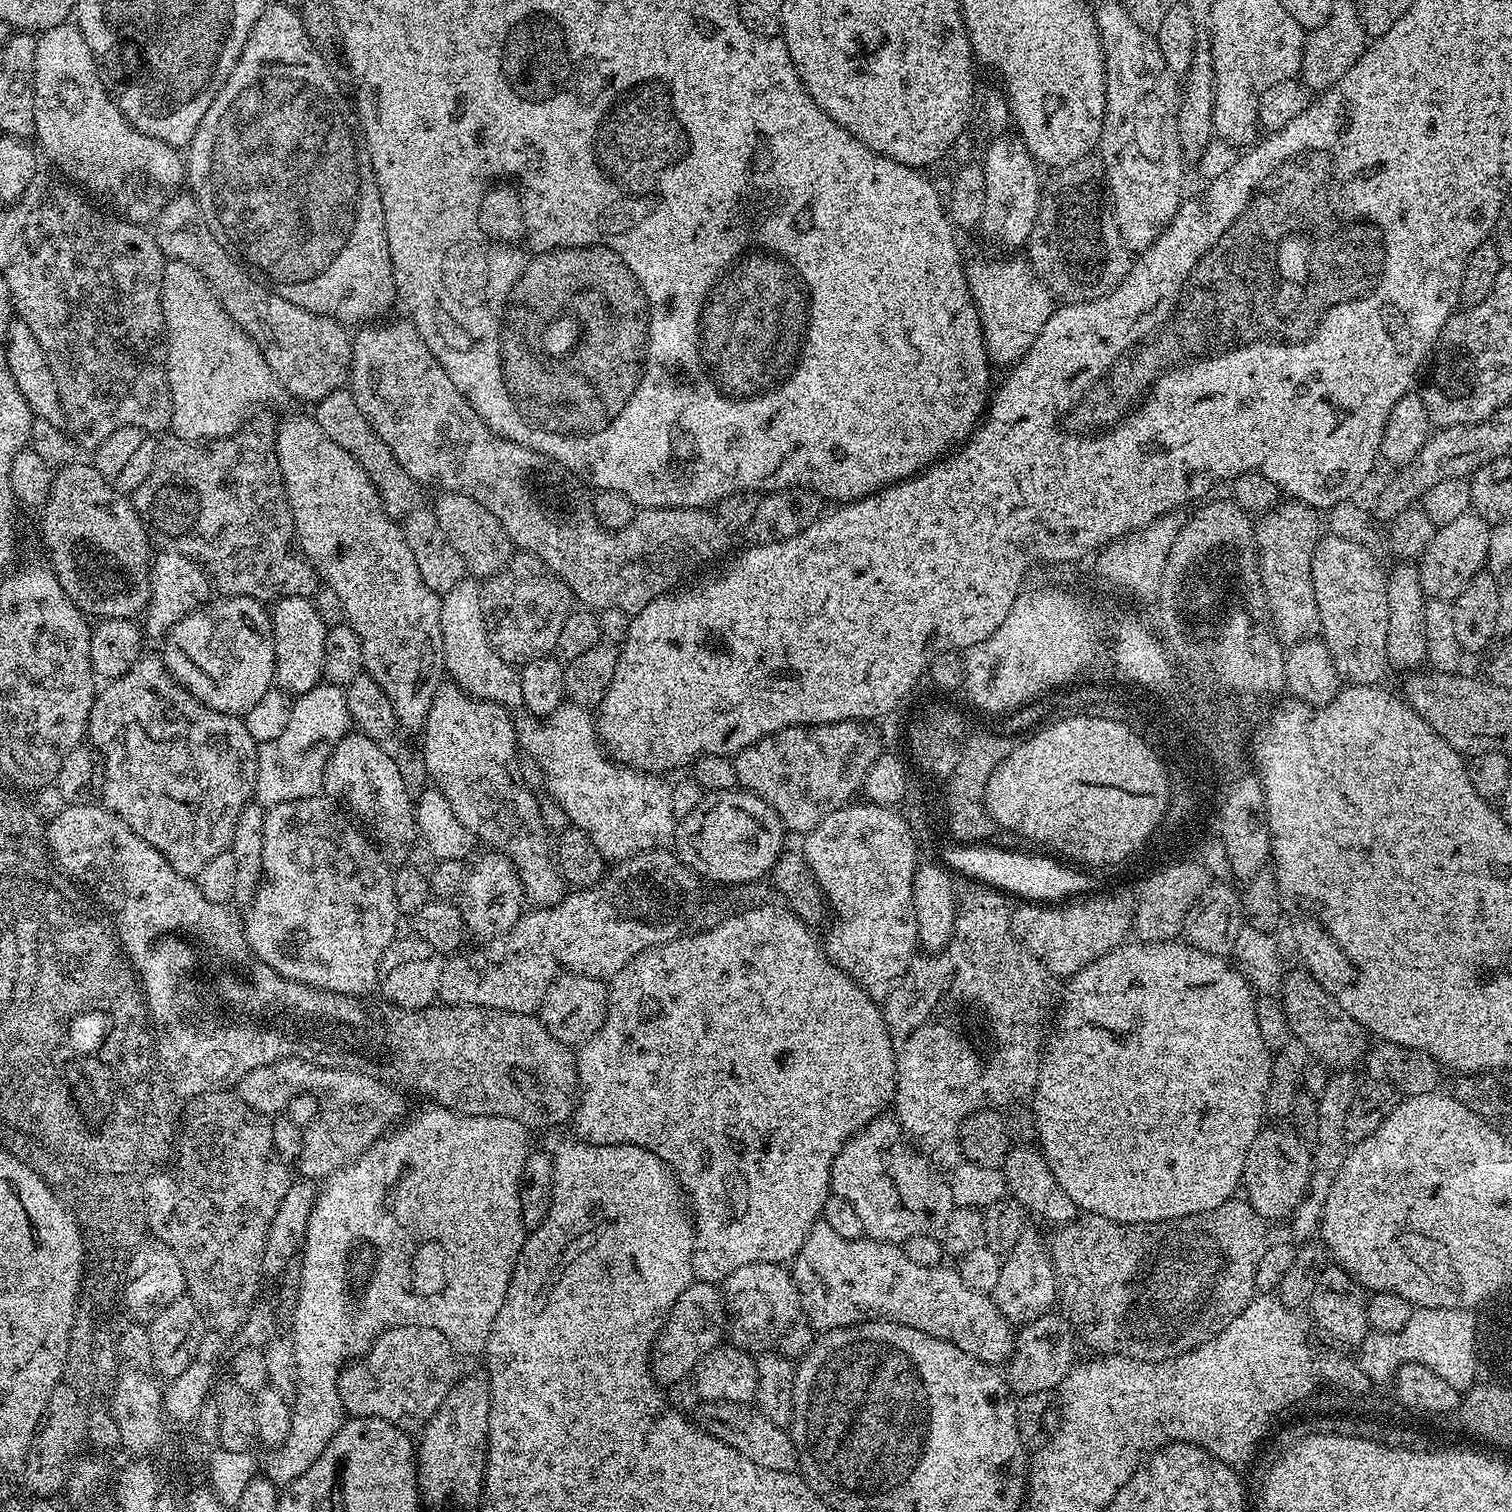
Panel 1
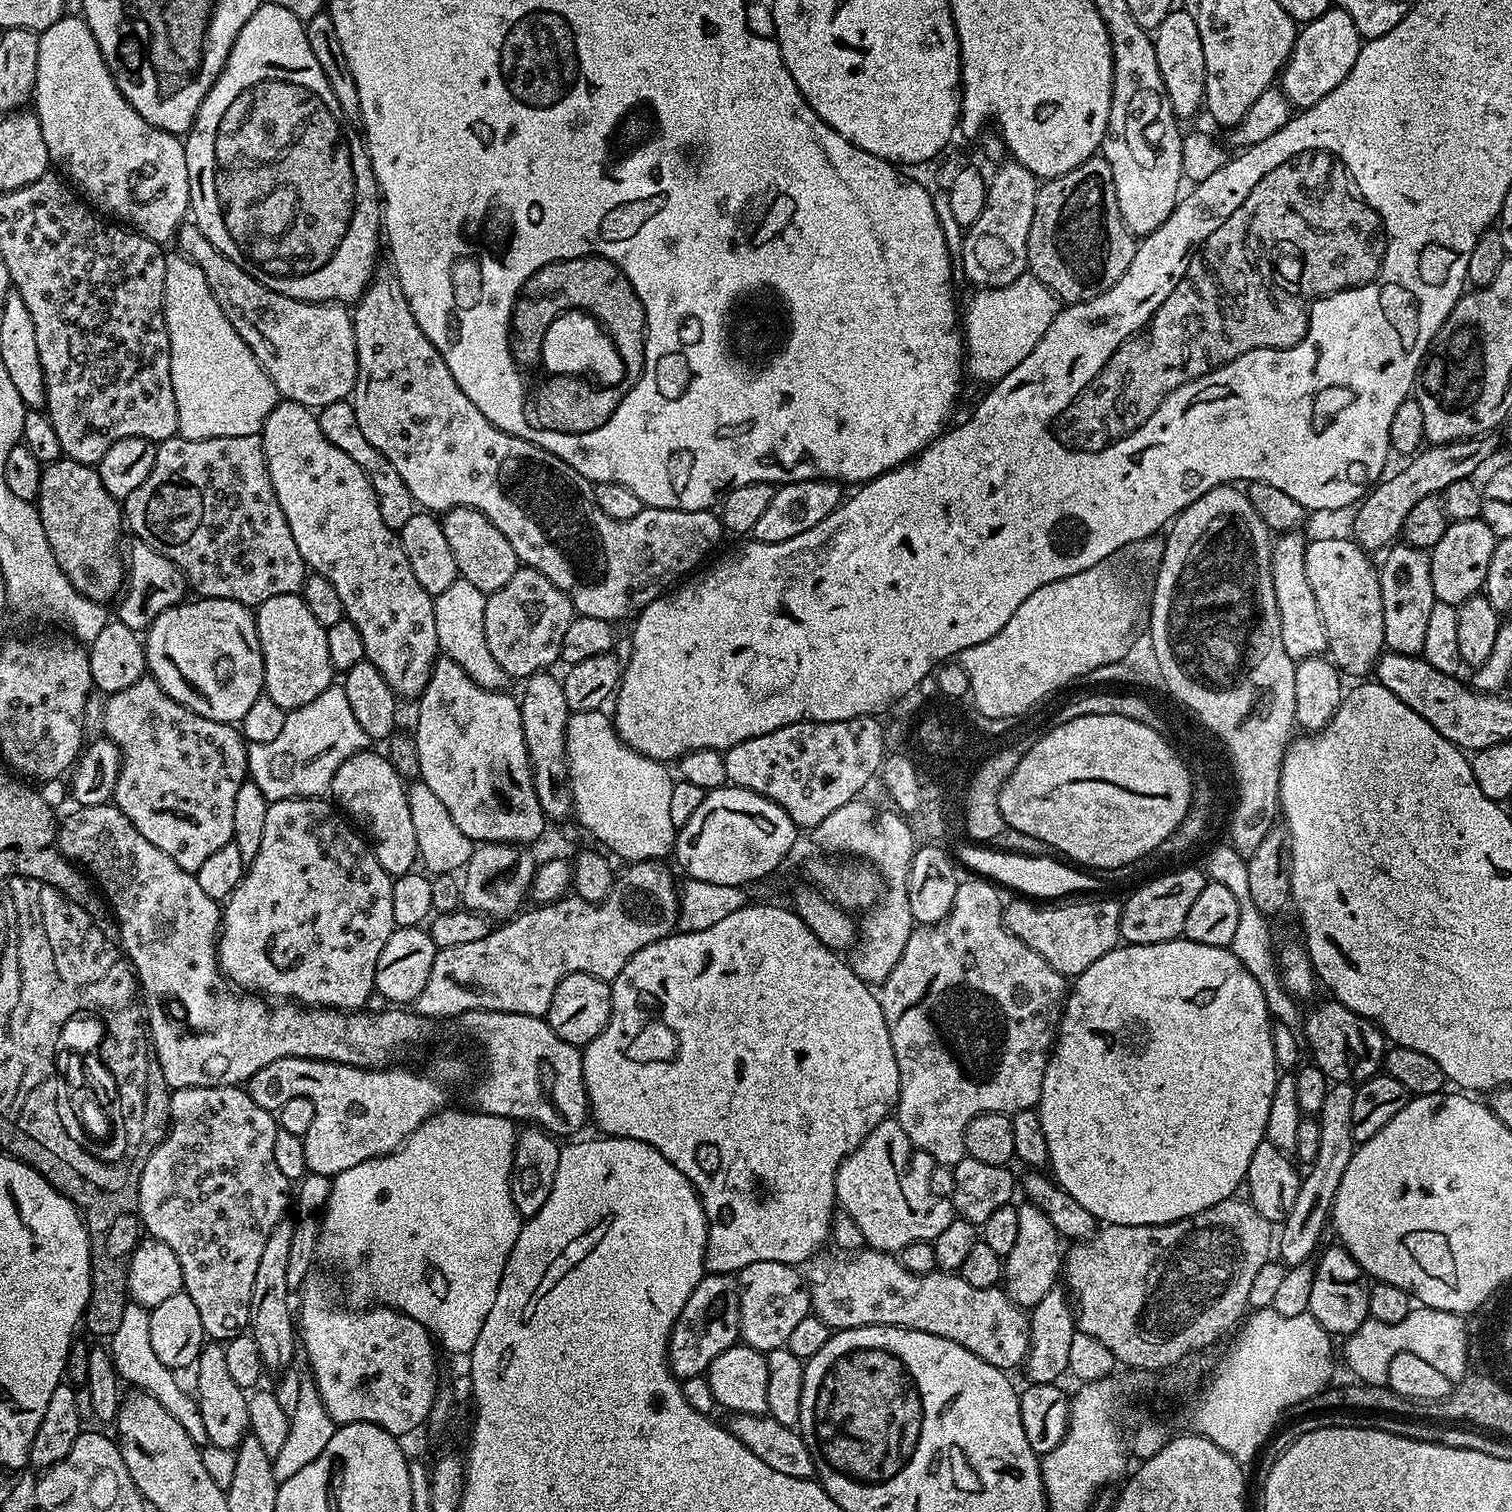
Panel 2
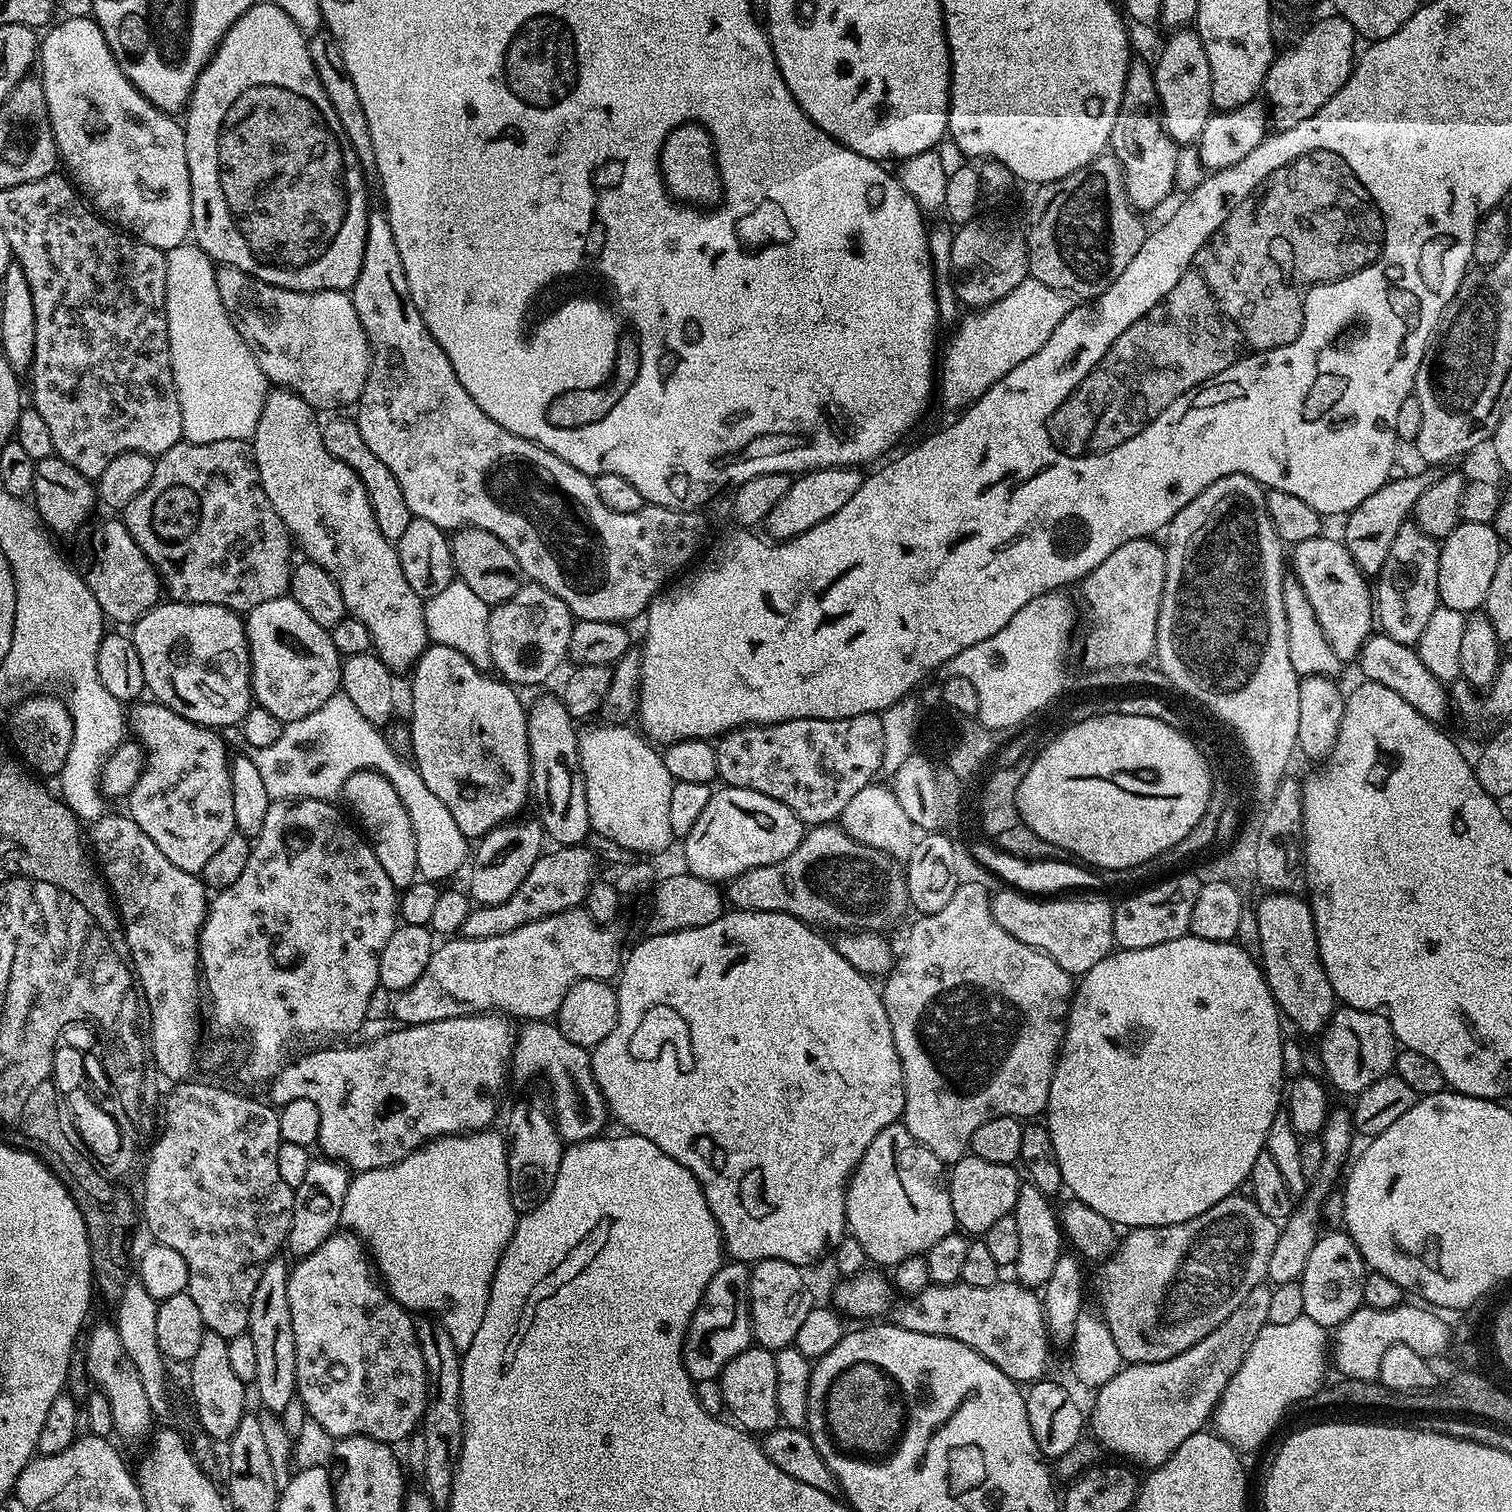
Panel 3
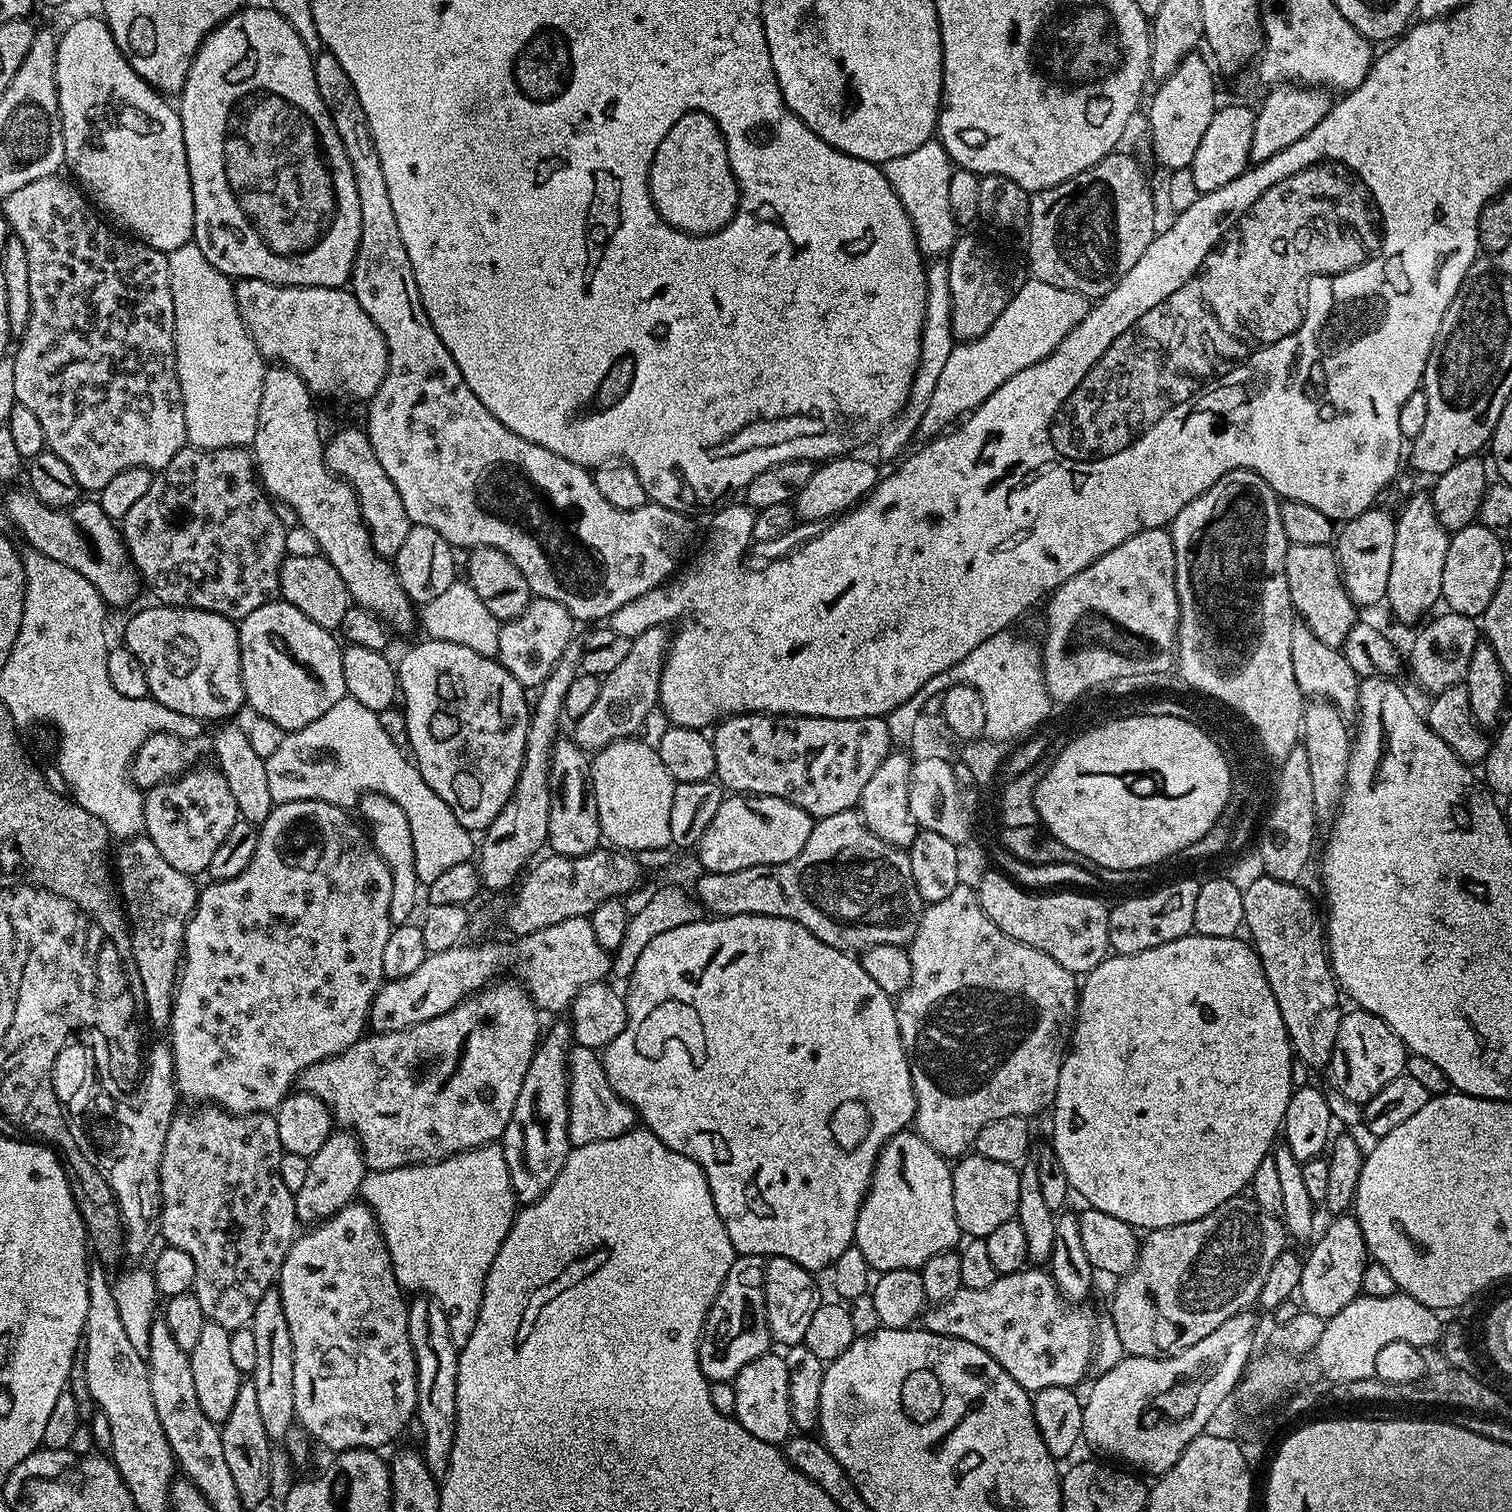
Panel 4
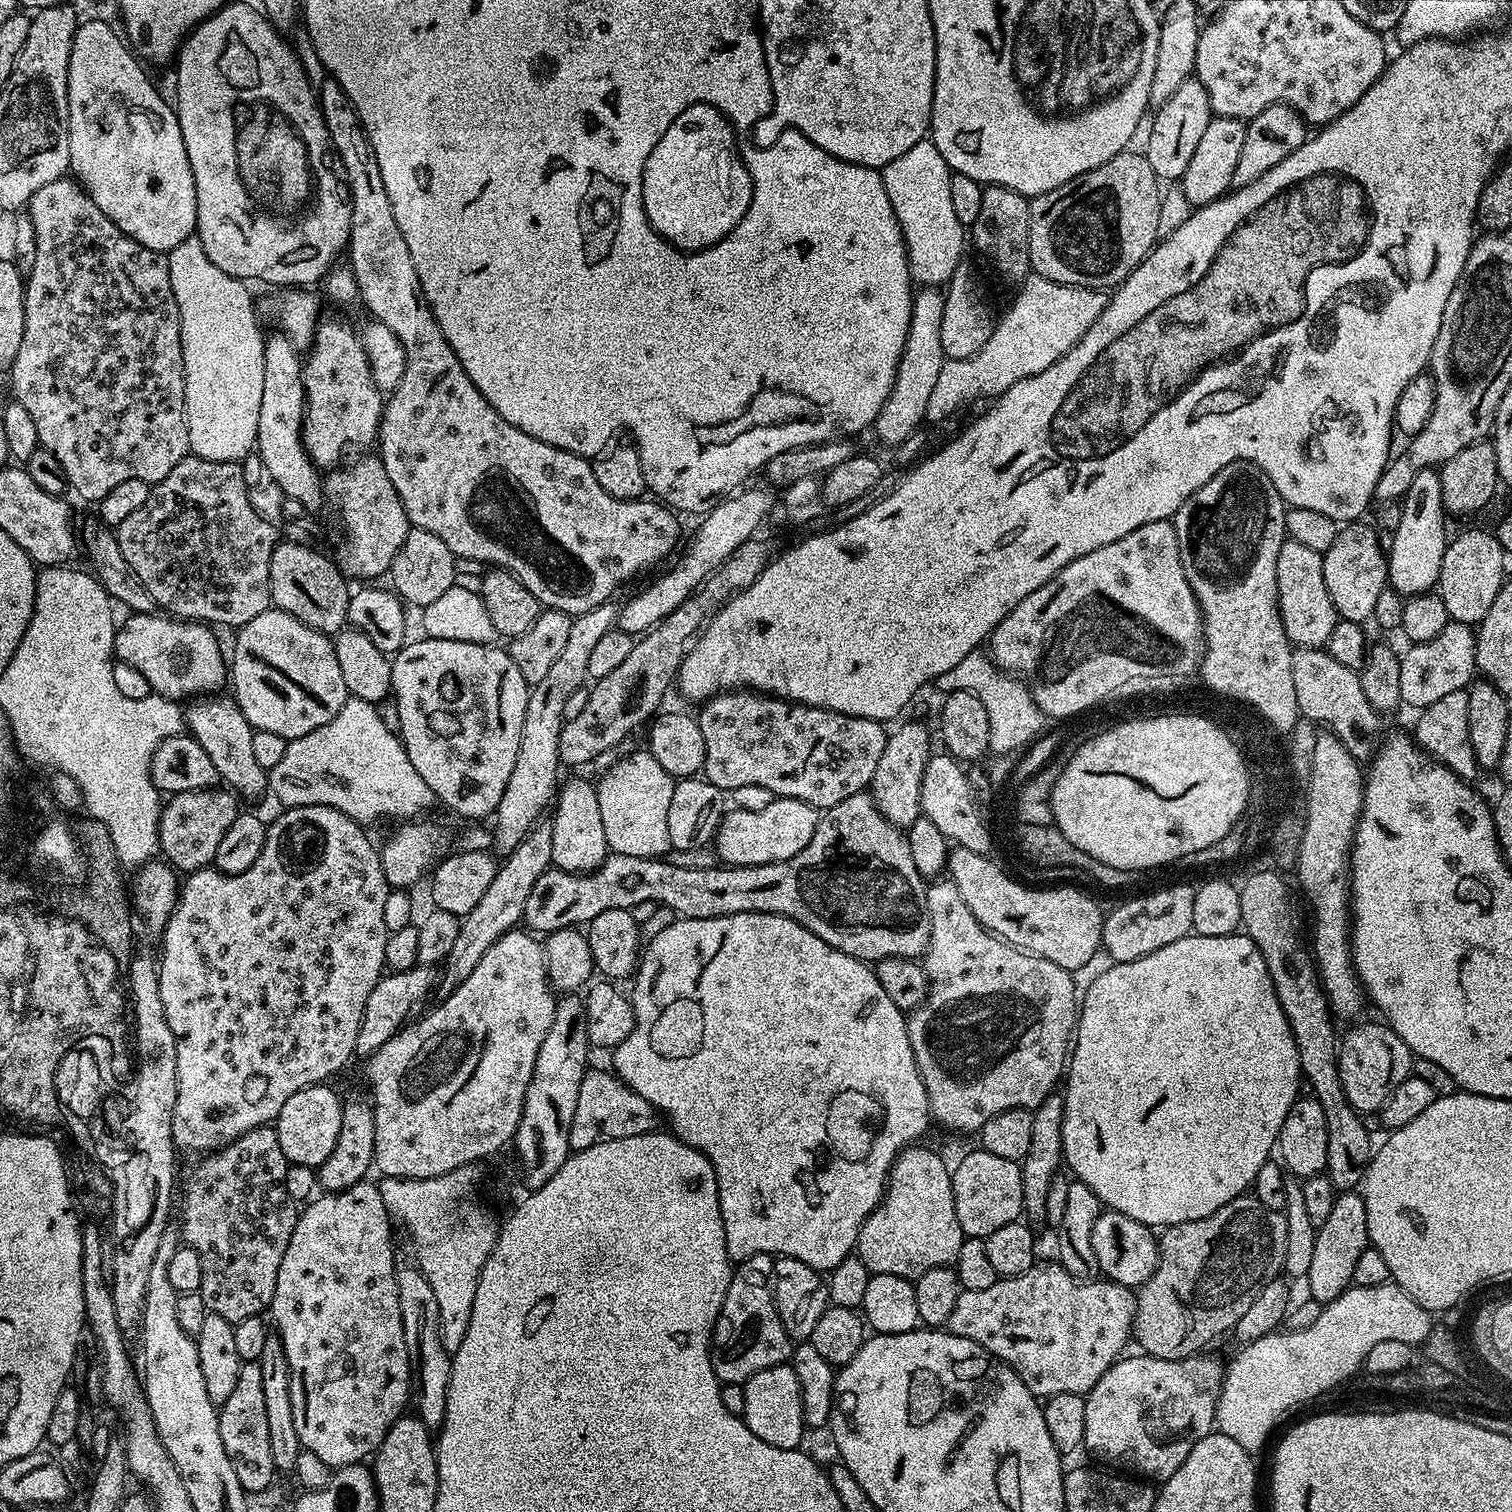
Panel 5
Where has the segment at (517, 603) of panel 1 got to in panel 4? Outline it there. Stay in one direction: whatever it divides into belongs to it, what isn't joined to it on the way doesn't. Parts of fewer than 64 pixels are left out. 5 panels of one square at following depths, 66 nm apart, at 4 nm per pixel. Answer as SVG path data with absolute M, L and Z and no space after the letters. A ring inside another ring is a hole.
M536 596L528 601L526 610L522 610L518 618L501 623L496 656L502 667L510 670L510 674L525 690L539 689L568 645L573 643L572 624L574 618L566 606L550 598Z

